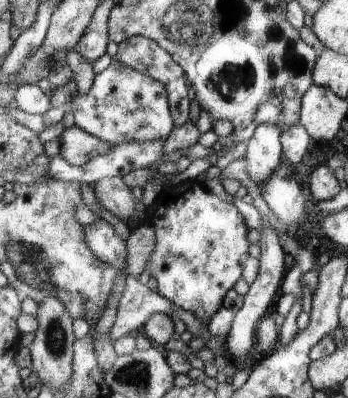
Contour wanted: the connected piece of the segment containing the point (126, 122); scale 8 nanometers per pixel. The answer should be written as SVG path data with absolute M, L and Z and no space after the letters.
M116 61L95 75L86 95L78 92L74 95L71 107L75 125L114 146L136 141L166 140L175 126L167 95L166 84Z

